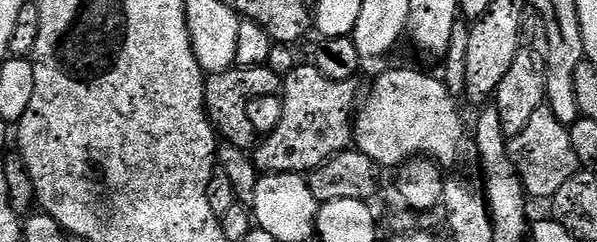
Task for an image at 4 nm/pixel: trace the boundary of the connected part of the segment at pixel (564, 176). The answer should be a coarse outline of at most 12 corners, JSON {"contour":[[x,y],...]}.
{"contour":[[534,110],[508,154],[529,197],[576,175],[569,125]]}

